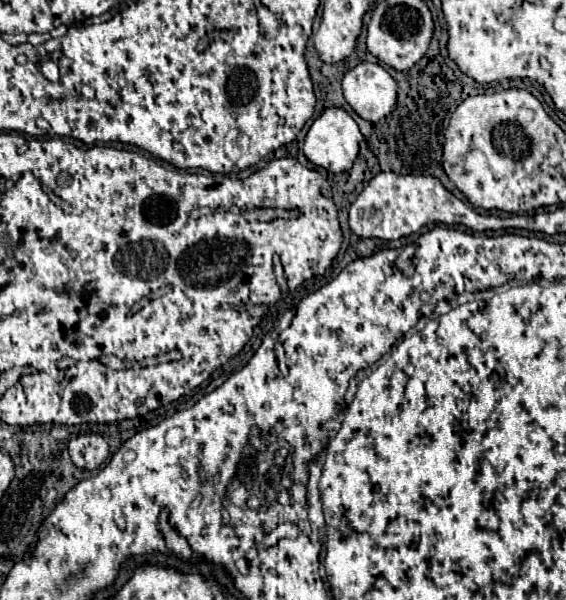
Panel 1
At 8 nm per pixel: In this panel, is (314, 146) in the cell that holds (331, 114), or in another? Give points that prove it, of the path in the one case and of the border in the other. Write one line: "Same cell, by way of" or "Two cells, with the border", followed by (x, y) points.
Same cell, by way of (312, 140)

